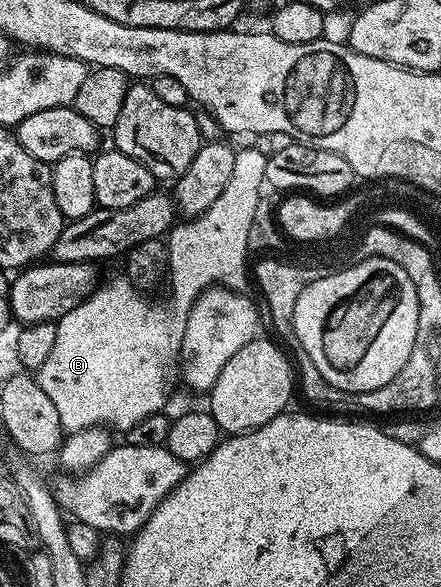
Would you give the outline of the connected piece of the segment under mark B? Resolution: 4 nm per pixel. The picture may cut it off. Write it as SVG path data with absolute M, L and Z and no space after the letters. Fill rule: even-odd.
M248 147L248 149L243 150L240 148L235 154L233 175L229 175L229 183L225 183L225 191L221 195L221 199L217 199L217 203L213 203L213 207L209 207L209 211L205 211L201 216L184 220L182 222L184 225L182 223L176 224L170 230L165 244L168 251L166 272L169 274L169 277L171 273L171 290L168 291L167 298L164 301L146 301L138 293L140 290L137 288L136 282L126 275L120 275L120 277L109 278L104 285L102 282L94 293L90 293L80 305L73 307L73 311L66 313L57 322L57 340L53 343L53 352L50 353L49 359L45 359L45 363L41 363L41 367L37 370L37 380L41 391L45 391L45 395L49 395L49 400L53 402L53 407L57 407L57 415L61 415L61 423L67 433L80 433L82 429L94 429L96 427L106 427L111 431L116 431L115 429L126 431L132 429L137 423L141 423L141 419L160 412L164 408L163 404L167 401L167 380L170 379L171 373L173 377L173 366L176 364L179 356L181 339L185 335L185 323L189 319L189 311L193 307L195 300L203 294L204 289L226 287L238 290L240 287L243 287L239 285L249 281L249 275L245 271L245 251L250 243L249 227L253 224L260 184L262 180L267 179L268 164L269 158L254 147Z

